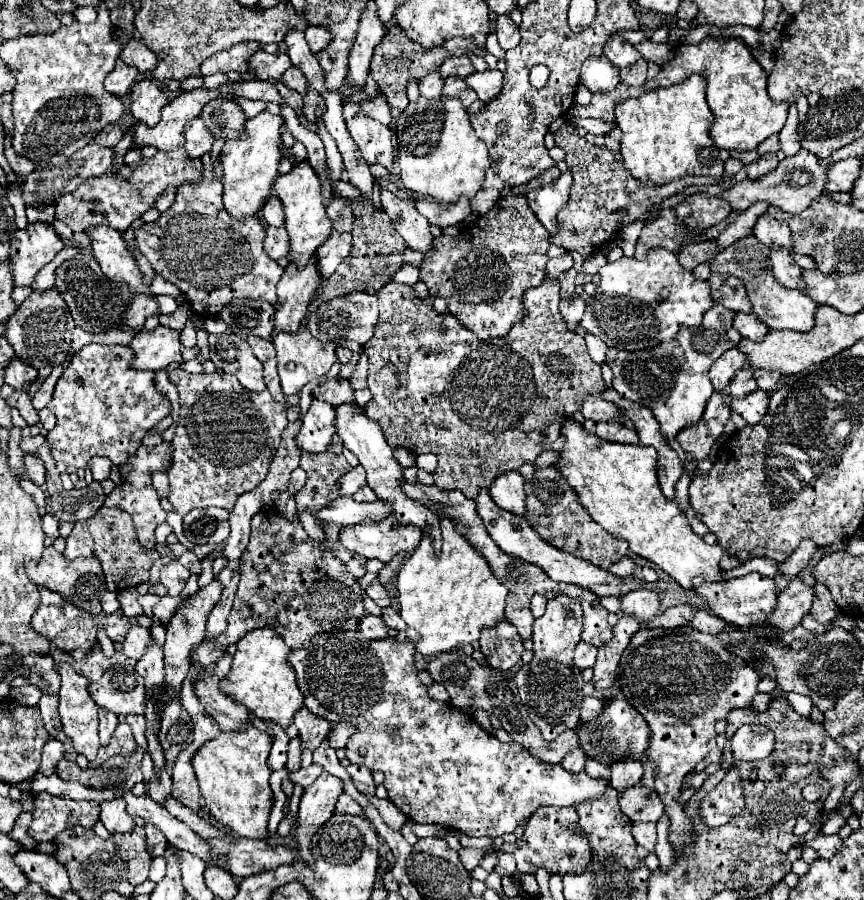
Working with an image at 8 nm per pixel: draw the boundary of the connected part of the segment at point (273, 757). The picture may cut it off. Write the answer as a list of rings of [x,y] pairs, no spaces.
[[[272,724],[272,728],[274,728],[276,738],[274,738],[274,746],[272,746],[272,750],[270,750],[268,766],[270,766],[272,770],[282,770],[284,764],[286,764],[286,744],[288,744],[288,736],[286,736],[286,732],[284,732],[280,726]]]

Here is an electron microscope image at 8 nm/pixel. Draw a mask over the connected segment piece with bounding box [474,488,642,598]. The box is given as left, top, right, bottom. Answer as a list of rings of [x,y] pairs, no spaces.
[[[480,488],[480,492],[478,492],[474,502],[476,502],[476,512],[482,518],[482,522],[484,522],[486,530],[488,530],[488,534],[492,536],[492,540],[504,552],[508,552],[508,554],[512,554],[516,558],[522,558],[522,560],[526,560],[526,562],[530,562],[534,566],[540,566],[552,580],[568,582],[568,584],[586,588],[592,594],[596,594],[598,598],[602,598],[602,596],[620,598],[620,596],[624,596],[624,594],[628,594],[632,590],[642,588],[642,580],[640,578],[632,578],[632,576],[626,578],[626,580],[618,578],[618,576],[614,576],[614,574],[610,574],[610,572],[606,572],[602,568],[596,568],[594,564],[588,564],[586,560],[580,560],[580,558],[576,558],[576,556],[572,556],[568,552],[562,552],[562,550],[554,548],[552,544],[544,542],[536,532],[532,532],[530,524],[526,524],[526,520],[522,516],[516,516],[516,514],[512,514],[508,510],[502,510],[500,506],[496,506],[486,488]]]

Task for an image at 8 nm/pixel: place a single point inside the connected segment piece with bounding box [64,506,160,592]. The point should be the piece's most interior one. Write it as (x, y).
(110, 536)

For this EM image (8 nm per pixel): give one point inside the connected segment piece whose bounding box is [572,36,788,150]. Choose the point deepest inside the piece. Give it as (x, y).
(744, 116)

